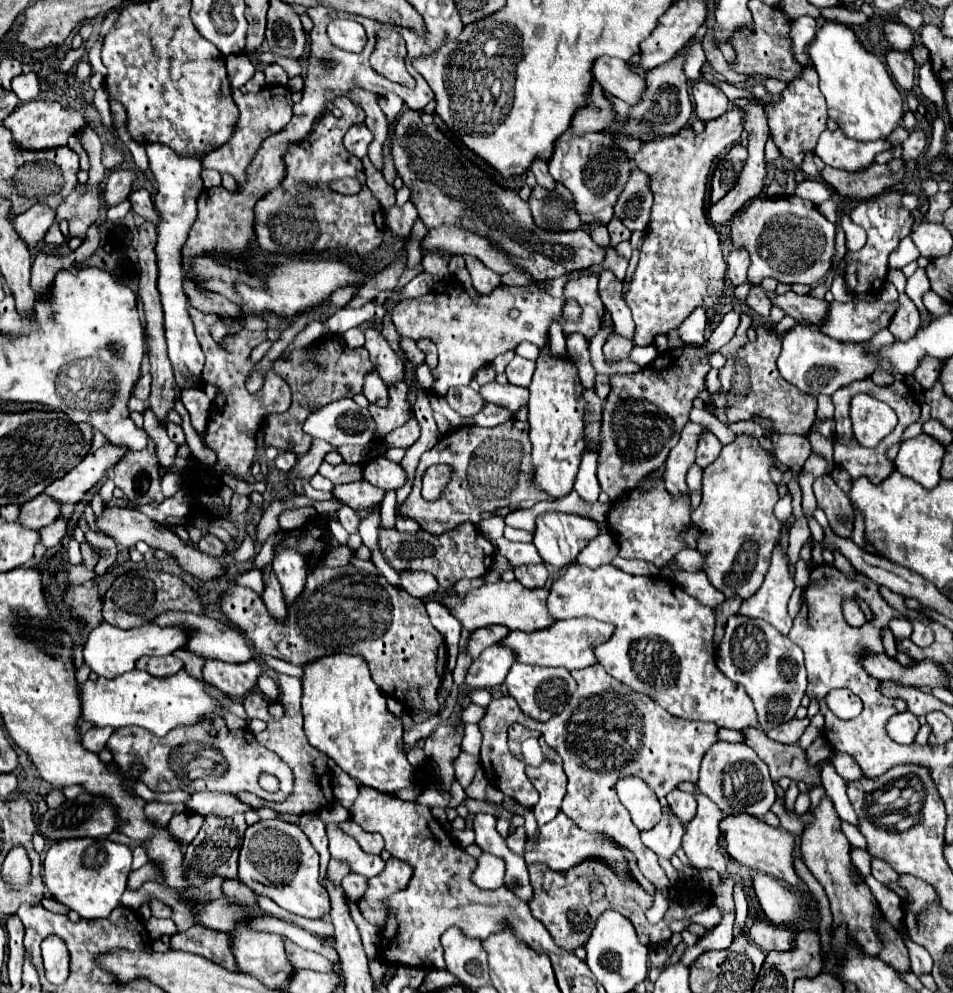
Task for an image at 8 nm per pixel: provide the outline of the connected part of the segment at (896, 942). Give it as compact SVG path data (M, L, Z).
M881 923L877 929L879 929L881 939L883 939L883 943L885 943L885 947L883 947L883 951L879 953L879 957L881 957L885 963L893 965L901 975L911 973L909 951L907 951L901 935L899 935L889 923Z

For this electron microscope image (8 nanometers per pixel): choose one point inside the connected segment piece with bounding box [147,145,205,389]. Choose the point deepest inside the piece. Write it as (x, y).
(179, 183)

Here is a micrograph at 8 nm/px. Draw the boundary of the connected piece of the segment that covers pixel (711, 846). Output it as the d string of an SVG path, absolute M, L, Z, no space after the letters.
M697 795L697 805L697 815L683 837L683 851L695 869L707 867L725 873L725 855L719 847L719 821L723 813L705 795Z

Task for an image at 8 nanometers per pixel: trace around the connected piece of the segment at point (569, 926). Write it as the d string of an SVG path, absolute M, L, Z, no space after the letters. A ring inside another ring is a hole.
M585 861L583 865L577 865L563 873L555 873L547 865L535 863L535 865L529 865L529 877L533 881L533 901L529 901L533 917L539 919L547 927L555 945L569 953L573 953L577 947L583 947L585 941L589 941L589 933L593 933L593 925L595 925L597 917L605 909L619 911L621 915L631 919L633 927L637 929L637 937L643 945L659 945L671 937L671 931L667 927L669 921L689 919L691 915L699 913L705 905L703 891L699 891L699 887L695 887L698 885L689 886L687 883L683 883L678 887L678 895L682 892L688 893L691 898L689 904L683 904L678 898L672 899L671 907L665 913L663 921L657 925L651 925L645 919L645 911L653 905L653 897L649 893L645 893L643 887L635 881L625 881L625 883L619 881L617 875L601 861Z

